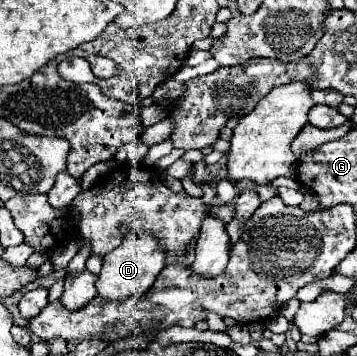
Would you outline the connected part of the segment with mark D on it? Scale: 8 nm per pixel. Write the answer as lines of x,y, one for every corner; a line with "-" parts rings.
144,231
128,233
124,237
124,243
120,247
116,247
114,251
110,251
110,255
106,255
102,261
104,261
104,265
98,275
96,289
104,301
124,301
134,295
144,295
144,291
148,291
152,287
158,273
166,265
164,253
156,245
156,237
150,233
144,233

